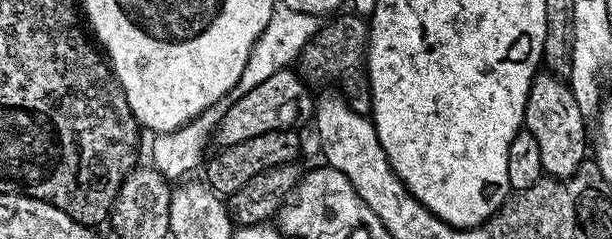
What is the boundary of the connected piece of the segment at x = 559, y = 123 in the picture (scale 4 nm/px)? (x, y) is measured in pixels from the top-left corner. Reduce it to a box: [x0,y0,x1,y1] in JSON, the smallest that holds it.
[525,73,587,179]

